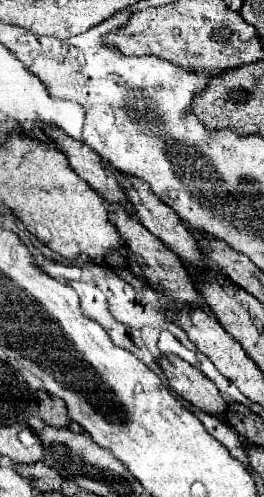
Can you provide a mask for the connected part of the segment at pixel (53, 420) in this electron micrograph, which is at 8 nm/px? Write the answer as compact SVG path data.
M42 395L40 397L40 419L52 427L68 427L70 419L64 409L64 403L58 397Z

